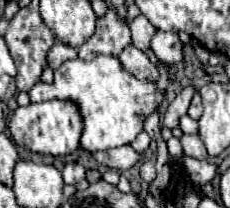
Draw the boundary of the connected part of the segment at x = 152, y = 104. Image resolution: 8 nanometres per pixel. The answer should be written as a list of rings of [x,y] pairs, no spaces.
[[[97,56],[91,62],[75,58],[61,64],[55,70],[53,82],[37,82],[29,90],[29,98],[31,102],[45,102],[53,98],[75,102],[83,118],[83,134],[79,146],[85,152],[95,154],[99,150],[131,144],[143,130],[145,116],[157,110],[165,96],[155,88],[153,82],[141,82],[125,72],[115,56]]]

